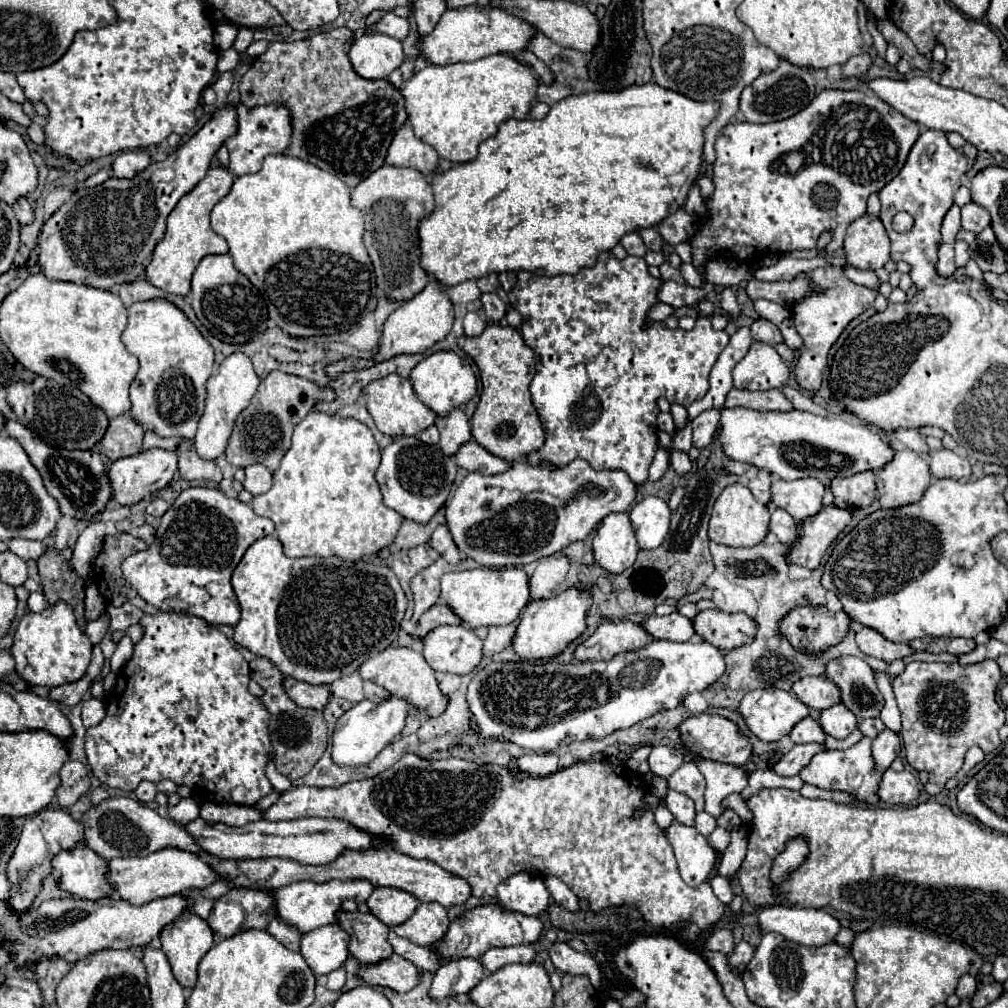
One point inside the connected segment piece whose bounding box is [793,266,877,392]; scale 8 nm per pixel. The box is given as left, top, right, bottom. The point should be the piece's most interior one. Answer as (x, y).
(819, 319)

